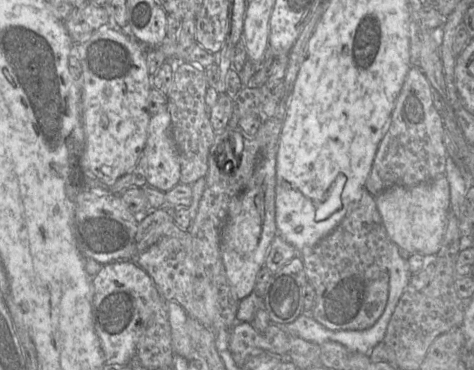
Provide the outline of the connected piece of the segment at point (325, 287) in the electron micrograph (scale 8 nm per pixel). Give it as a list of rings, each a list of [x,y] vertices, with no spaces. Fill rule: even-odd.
[[[361,189],[340,224],[314,246],[298,254],[315,290],[310,315],[332,330],[364,330],[382,315],[389,294],[390,243],[375,196]]]

